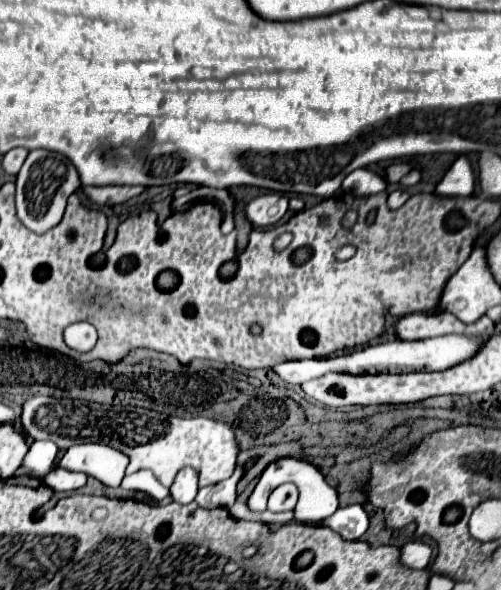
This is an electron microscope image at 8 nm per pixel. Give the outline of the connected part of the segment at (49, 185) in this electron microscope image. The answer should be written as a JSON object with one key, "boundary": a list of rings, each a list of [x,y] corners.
{"boundary":[[[44,149],[30,151],[16,177],[16,211],[20,221],[36,233],[44,233],[60,223],[66,207],[66,199],[80,187],[80,177],[76,167],[68,157]]]}

